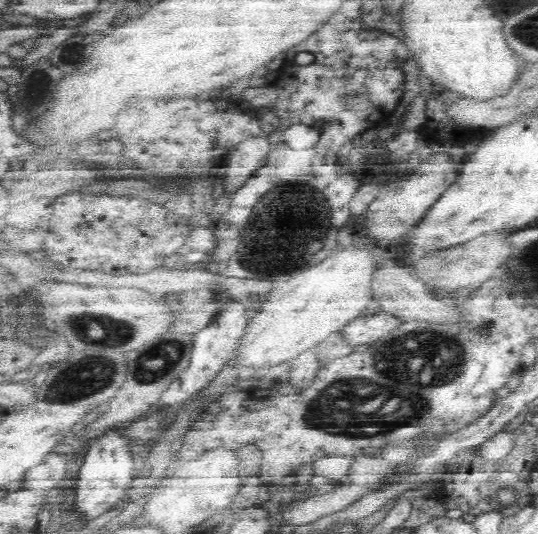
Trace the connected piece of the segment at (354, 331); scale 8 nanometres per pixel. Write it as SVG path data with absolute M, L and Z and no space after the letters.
M377 314L377 316L361 316L357 320L353 320L351 324L347 324L341 330L343 342L357 347L359 345L371 344L377 338L381 338L383 334L391 332L393 328L400 326L400 320L395 320L389 314Z

